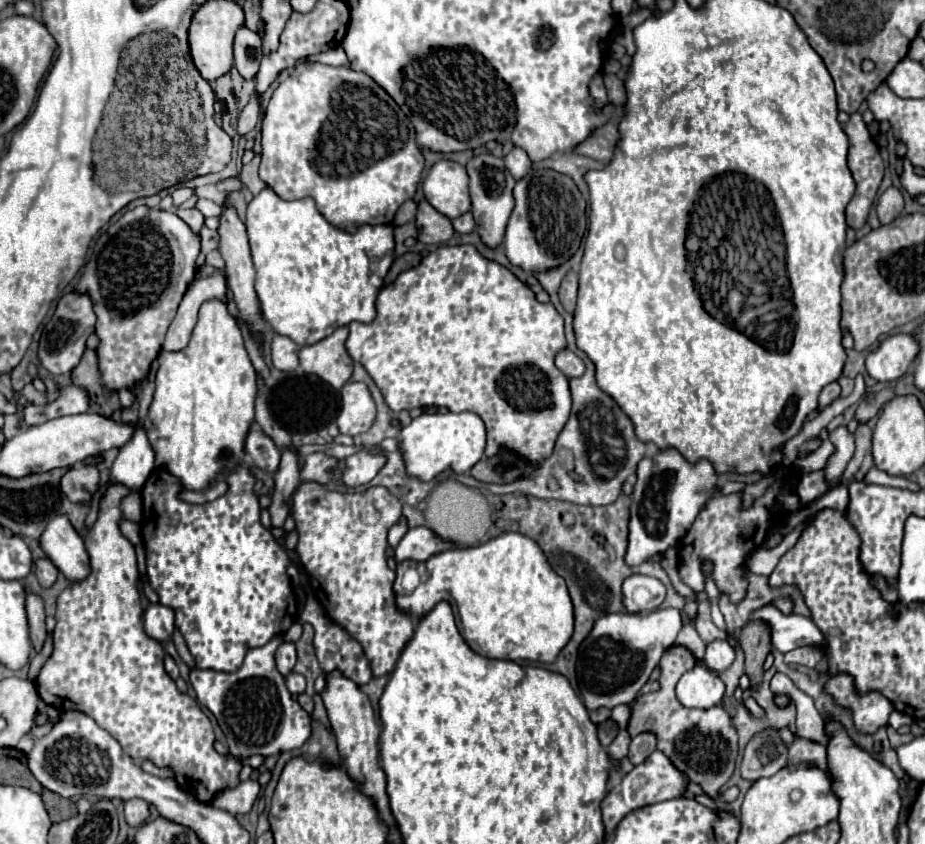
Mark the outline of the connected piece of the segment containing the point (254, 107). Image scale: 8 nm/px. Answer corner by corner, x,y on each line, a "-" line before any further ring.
254,93
252,99
248,101
248,105
244,107
244,111
240,113
240,119
238,119
238,133
244,135
248,133
250,129
254,129
254,125
258,123
260,119
260,107
262,107
262,95
260,93

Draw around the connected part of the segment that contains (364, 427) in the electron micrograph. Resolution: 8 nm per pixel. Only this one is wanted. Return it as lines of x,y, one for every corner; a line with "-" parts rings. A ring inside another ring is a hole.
346,383
342,387
342,411
336,419
338,429
344,435
360,435
372,427
376,419
376,403
366,383

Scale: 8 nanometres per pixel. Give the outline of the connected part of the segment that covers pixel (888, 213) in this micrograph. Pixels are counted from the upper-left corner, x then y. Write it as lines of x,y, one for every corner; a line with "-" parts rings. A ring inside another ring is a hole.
888,187
876,203
880,223
892,223
892,219
896,219
900,215
902,207
904,207
904,199
902,199
900,191
896,187

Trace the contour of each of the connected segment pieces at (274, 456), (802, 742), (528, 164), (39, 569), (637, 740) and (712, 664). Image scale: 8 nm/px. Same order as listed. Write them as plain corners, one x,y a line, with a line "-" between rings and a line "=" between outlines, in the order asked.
250,427
244,443
244,451
252,457
254,465
260,467
266,473
274,473
280,463
280,449
272,443
272,439
260,429
260,427
=
798,738
788,748
788,764
812,761
830,778
827,766
826,748
814,741
=
514,147
514,149
504,157
504,161
506,161
506,169
512,173
512,177
514,177
516,181
522,179
522,177
532,169
532,161
530,161
528,153
526,153
524,149
520,149
520,147
=
44,557
44,559
36,559
34,565
36,565
36,577
38,577
40,585
50,587
58,575
58,569
54,567
54,563
48,557
=
640,733
630,743
630,761
632,765
640,765
652,751
656,749
656,735
654,733
=
712,641
706,645
704,663
710,671
722,673
734,663
734,649
728,645
728,641

